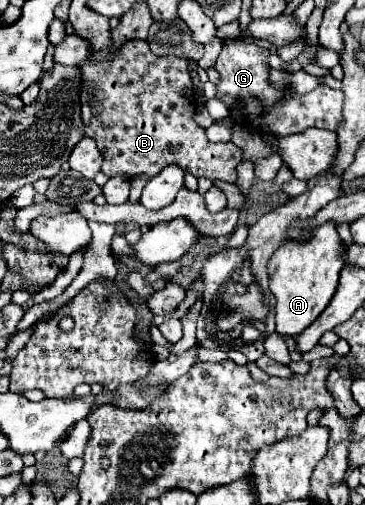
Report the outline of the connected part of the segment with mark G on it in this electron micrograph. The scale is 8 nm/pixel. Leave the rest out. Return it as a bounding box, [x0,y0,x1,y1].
[215,39,343,139]

